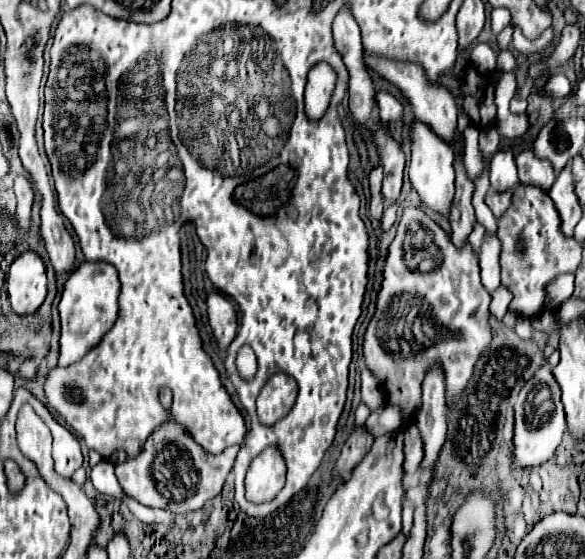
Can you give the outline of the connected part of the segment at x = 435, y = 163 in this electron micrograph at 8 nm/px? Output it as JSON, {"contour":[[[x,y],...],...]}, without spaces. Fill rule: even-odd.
{"contour":[[[414,121],[410,135],[412,135],[412,161],[410,161],[410,167],[408,167],[410,181],[412,181],[414,189],[418,191],[422,203],[428,209],[448,217],[450,205],[454,201],[454,191],[456,191],[456,185],[454,185],[454,181],[456,181],[454,151],[446,141],[432,135],[432,129],[428,129],[428,125],[424,125],[420,121]]]}

